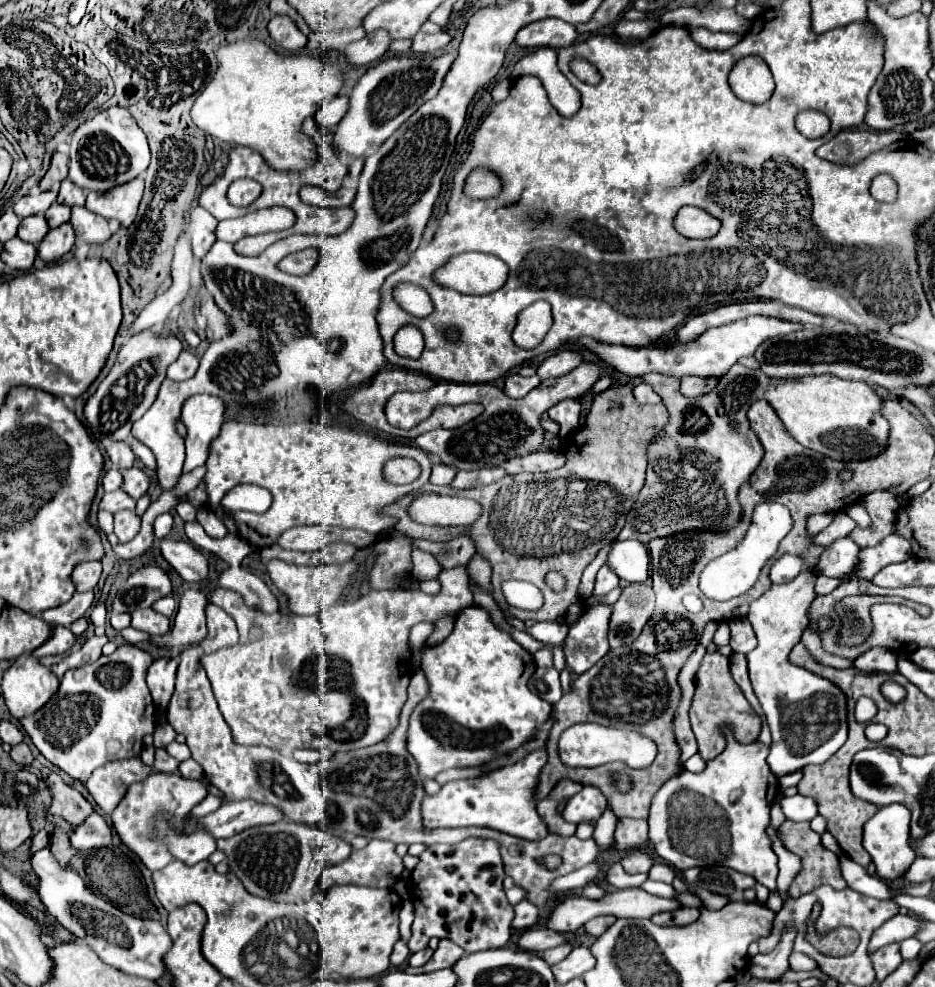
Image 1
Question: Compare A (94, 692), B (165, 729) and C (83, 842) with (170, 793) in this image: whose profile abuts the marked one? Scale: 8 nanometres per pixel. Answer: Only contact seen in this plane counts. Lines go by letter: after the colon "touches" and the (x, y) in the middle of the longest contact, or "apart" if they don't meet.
A: apart
B: apart
C: touches (110, 825)

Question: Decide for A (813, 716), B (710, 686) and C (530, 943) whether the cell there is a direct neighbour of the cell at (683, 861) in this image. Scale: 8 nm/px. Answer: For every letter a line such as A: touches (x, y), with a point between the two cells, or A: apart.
A: touches (768, 764)
B: touches (718, 754)
C: apart

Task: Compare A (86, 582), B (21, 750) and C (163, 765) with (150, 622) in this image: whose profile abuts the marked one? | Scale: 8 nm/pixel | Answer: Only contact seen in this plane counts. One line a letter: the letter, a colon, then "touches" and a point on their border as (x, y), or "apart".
A: apart
B: apart
C: apart

